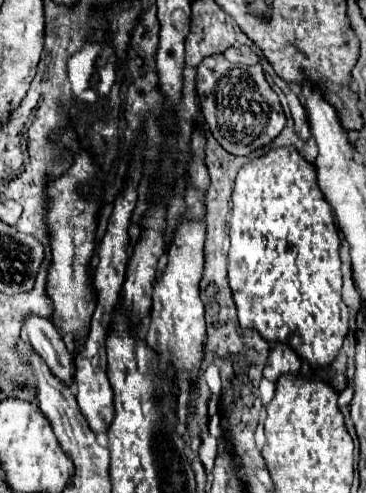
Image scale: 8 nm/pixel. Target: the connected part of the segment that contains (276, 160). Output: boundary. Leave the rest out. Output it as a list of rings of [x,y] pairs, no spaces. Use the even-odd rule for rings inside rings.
[[[295,147],[271,149],[267,155],[243,165],[233,187],[229,239],[229,285],[241,329],[255,329],[267,343],[289,345],[313,369],[327,367],[345,341],[349,309],[341,295],[343,275],[335,217],[317,185],[315,165],[305,161]]]

